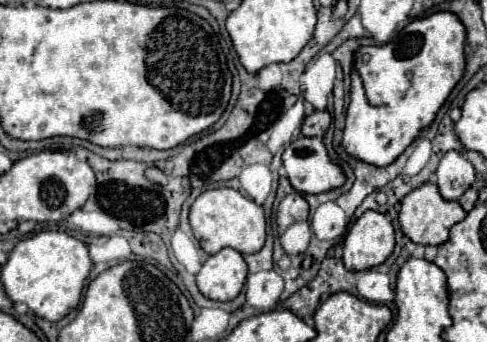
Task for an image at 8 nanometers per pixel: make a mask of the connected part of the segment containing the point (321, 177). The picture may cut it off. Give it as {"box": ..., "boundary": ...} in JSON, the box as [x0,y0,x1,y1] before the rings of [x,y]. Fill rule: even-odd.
{"box":[282,137,344,193],"boundary":[[[298,137],[282,155],[292,187],[300,193],[324,193],[344,185],[342,169],[330,161],[320,137]]]}

